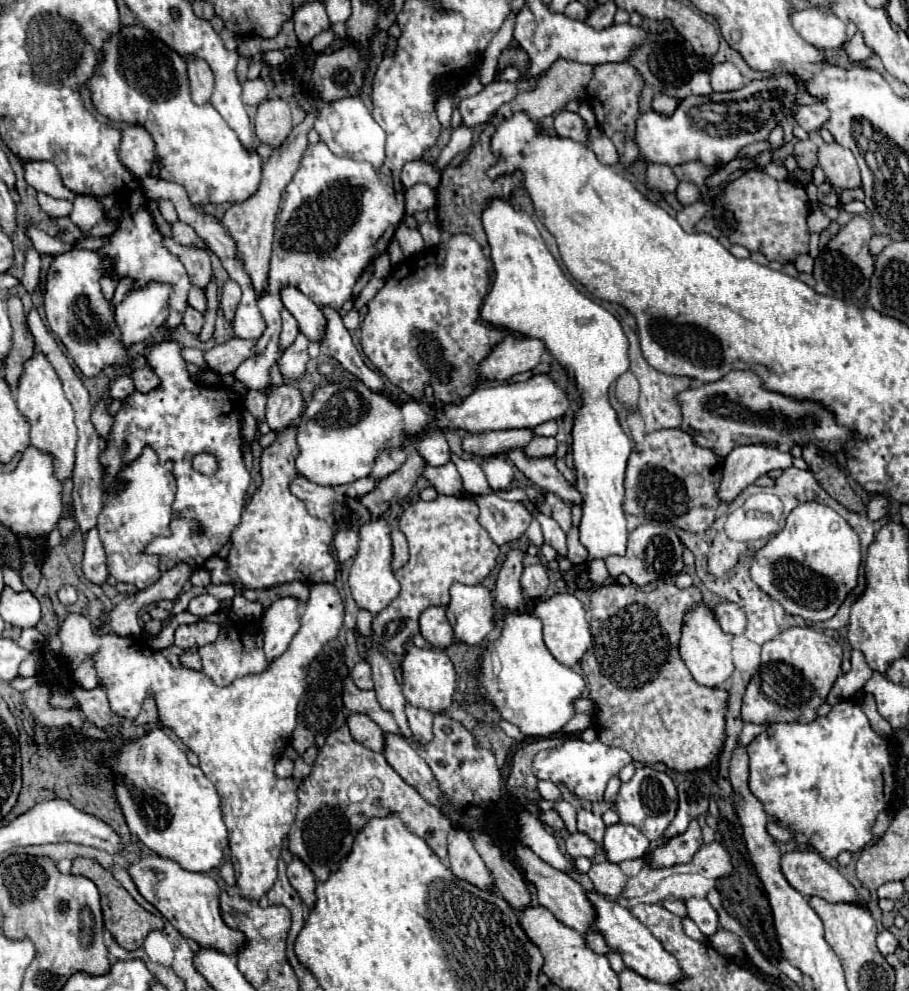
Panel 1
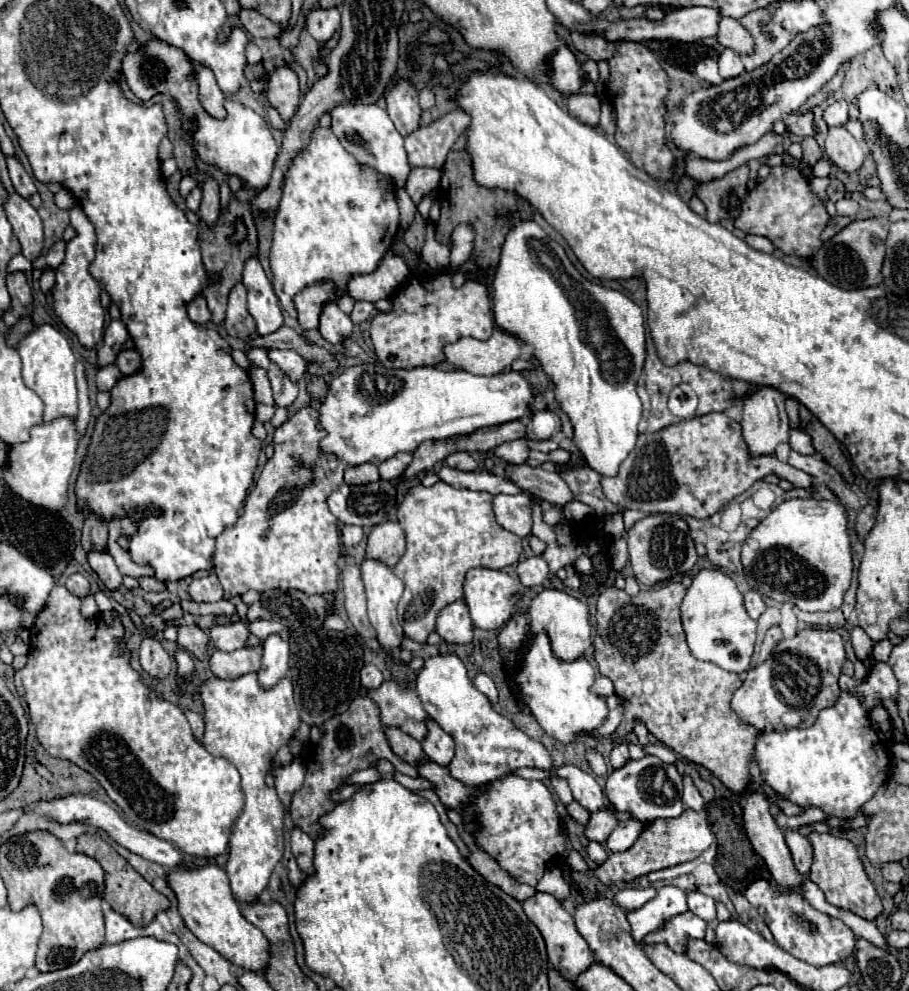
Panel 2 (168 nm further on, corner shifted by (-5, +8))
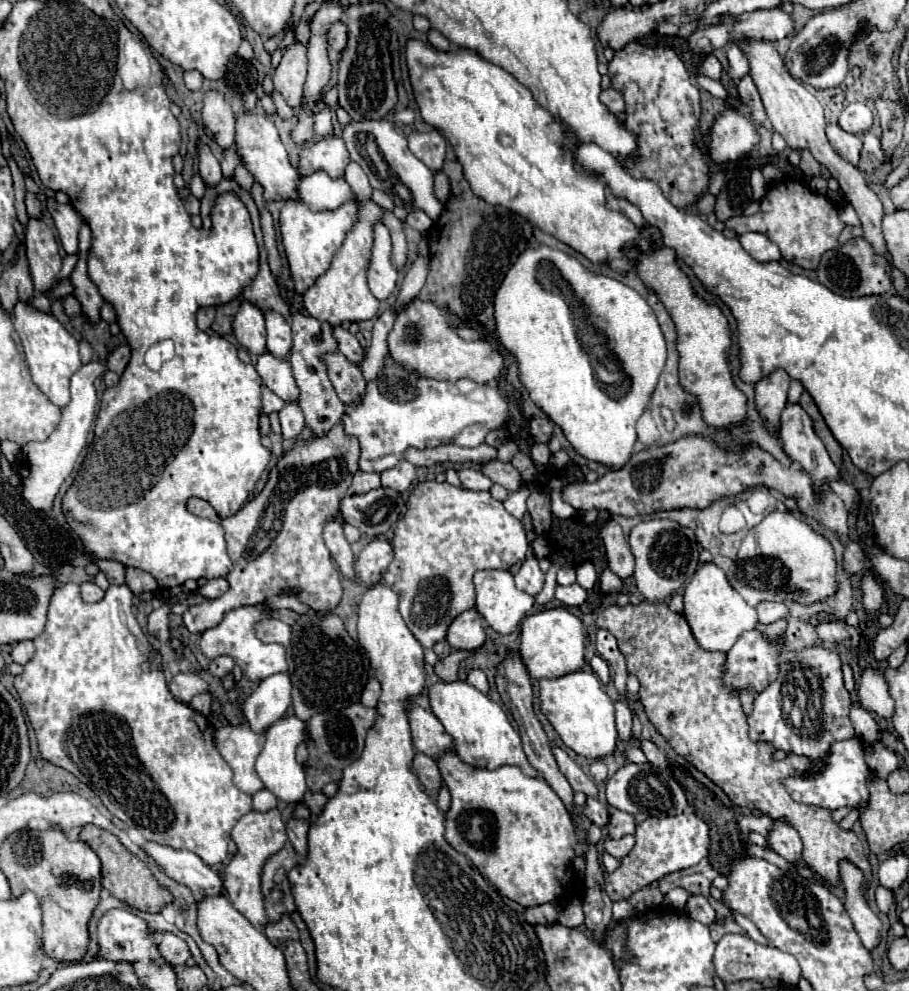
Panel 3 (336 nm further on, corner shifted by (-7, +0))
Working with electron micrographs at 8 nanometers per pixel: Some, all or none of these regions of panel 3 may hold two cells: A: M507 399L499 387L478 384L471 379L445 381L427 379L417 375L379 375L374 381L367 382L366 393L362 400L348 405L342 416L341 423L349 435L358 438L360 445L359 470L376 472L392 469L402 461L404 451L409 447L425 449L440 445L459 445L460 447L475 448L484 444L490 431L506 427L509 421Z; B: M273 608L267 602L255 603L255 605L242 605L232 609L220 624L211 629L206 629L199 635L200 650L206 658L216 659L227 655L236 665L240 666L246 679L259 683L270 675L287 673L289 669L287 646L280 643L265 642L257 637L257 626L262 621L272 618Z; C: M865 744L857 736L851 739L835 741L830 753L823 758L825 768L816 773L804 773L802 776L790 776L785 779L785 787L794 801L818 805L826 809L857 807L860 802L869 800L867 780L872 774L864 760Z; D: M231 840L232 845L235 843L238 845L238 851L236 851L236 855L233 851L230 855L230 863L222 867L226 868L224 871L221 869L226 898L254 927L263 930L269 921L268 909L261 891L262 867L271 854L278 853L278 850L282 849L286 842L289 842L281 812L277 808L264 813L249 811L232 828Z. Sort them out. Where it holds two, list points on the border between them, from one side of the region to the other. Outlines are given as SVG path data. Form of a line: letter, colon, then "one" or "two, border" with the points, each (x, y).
A: one
B: one
C: one
D: one

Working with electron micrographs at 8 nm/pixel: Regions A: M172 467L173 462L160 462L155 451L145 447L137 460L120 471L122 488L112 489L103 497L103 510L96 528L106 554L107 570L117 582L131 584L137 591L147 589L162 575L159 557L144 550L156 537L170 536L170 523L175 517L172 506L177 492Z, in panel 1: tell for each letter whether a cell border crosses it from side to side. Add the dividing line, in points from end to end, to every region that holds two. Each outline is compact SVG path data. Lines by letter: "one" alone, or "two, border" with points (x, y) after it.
A: one

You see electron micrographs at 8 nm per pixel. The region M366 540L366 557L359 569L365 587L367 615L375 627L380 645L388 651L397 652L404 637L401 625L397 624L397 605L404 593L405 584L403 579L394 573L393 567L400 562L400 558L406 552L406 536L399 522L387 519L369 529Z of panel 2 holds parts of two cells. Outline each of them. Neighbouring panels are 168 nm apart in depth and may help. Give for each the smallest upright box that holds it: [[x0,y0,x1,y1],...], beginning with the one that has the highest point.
[[366,520,406,567],[359,557,404,652]]

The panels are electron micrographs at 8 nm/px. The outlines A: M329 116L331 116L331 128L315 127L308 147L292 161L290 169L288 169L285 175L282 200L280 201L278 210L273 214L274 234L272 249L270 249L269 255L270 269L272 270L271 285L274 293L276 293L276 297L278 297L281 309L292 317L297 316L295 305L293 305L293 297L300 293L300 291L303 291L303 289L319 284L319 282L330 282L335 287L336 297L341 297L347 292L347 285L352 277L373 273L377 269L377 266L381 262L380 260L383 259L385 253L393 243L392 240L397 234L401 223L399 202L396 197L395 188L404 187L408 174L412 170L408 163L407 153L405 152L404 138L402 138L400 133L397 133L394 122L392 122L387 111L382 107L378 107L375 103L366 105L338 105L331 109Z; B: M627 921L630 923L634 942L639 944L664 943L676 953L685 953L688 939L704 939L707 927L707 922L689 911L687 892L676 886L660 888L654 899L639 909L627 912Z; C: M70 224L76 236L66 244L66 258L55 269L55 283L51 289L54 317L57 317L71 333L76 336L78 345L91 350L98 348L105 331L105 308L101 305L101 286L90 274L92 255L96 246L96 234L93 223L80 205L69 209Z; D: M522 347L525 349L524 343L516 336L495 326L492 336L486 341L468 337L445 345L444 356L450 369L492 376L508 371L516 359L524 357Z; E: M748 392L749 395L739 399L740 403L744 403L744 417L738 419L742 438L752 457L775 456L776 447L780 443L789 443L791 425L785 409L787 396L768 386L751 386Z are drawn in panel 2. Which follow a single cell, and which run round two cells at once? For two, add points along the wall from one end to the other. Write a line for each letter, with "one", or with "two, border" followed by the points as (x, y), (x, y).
A: two, border (331, 128), (339, 142), (359, 162), (369, 164), (379, 173), (387, 175), (395, 187)
B: two, border (688, 911), (668, 918), (658, 928), (650, 932), (642, 942)
C: one
D: one
E: one

